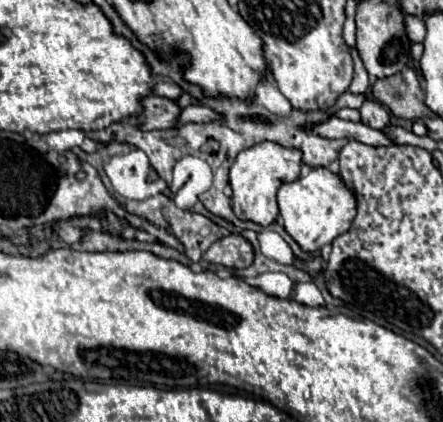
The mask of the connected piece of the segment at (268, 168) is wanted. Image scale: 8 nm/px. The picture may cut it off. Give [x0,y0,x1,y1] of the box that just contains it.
[230,142,302,226]

